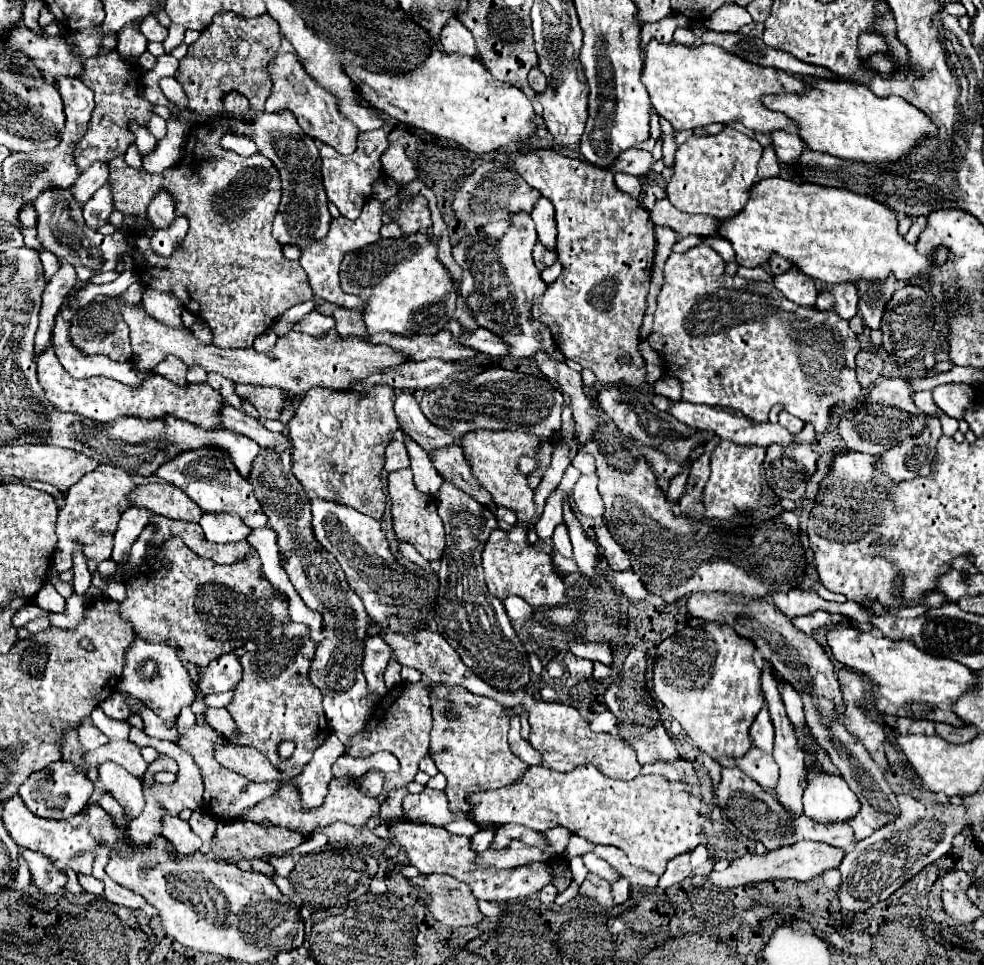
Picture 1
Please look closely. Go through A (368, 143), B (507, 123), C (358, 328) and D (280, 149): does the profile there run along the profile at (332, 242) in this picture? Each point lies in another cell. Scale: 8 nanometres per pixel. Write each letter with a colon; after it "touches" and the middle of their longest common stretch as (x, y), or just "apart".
A: touches (359, 214)
B: apart
C: touches (337, 304)
D: touches (320, 239)

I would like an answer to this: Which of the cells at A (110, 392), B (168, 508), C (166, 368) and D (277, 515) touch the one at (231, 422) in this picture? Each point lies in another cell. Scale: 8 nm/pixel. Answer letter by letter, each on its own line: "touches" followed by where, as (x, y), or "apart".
A: touches (220, 415)
B: apart
C: apart
D: touches (275, 446)

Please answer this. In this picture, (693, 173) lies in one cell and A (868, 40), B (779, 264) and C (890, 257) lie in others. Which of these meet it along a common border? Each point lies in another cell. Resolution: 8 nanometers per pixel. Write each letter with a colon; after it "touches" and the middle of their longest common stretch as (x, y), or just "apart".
A: apart
B: apart
C: touches (744, 205)

